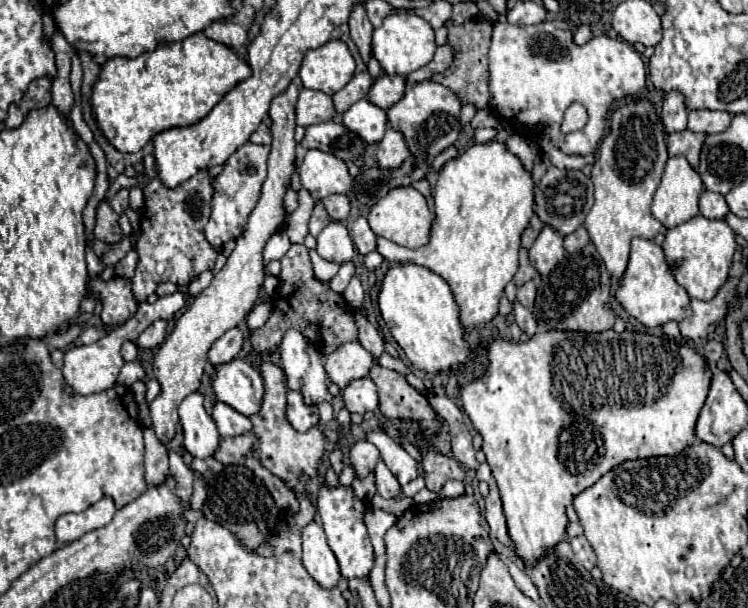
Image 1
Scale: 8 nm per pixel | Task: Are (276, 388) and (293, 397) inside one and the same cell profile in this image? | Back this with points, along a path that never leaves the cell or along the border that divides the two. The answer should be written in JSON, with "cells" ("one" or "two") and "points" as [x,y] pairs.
{"cells":"two","points":[[289,390],[285,413],[292,428],[304,433],[310,430],[310,428],[319,426]]}

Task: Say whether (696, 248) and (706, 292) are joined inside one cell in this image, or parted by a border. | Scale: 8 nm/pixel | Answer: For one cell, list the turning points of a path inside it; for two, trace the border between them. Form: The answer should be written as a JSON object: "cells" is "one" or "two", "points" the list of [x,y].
{"cells":"one","points":[[703,271]]}

